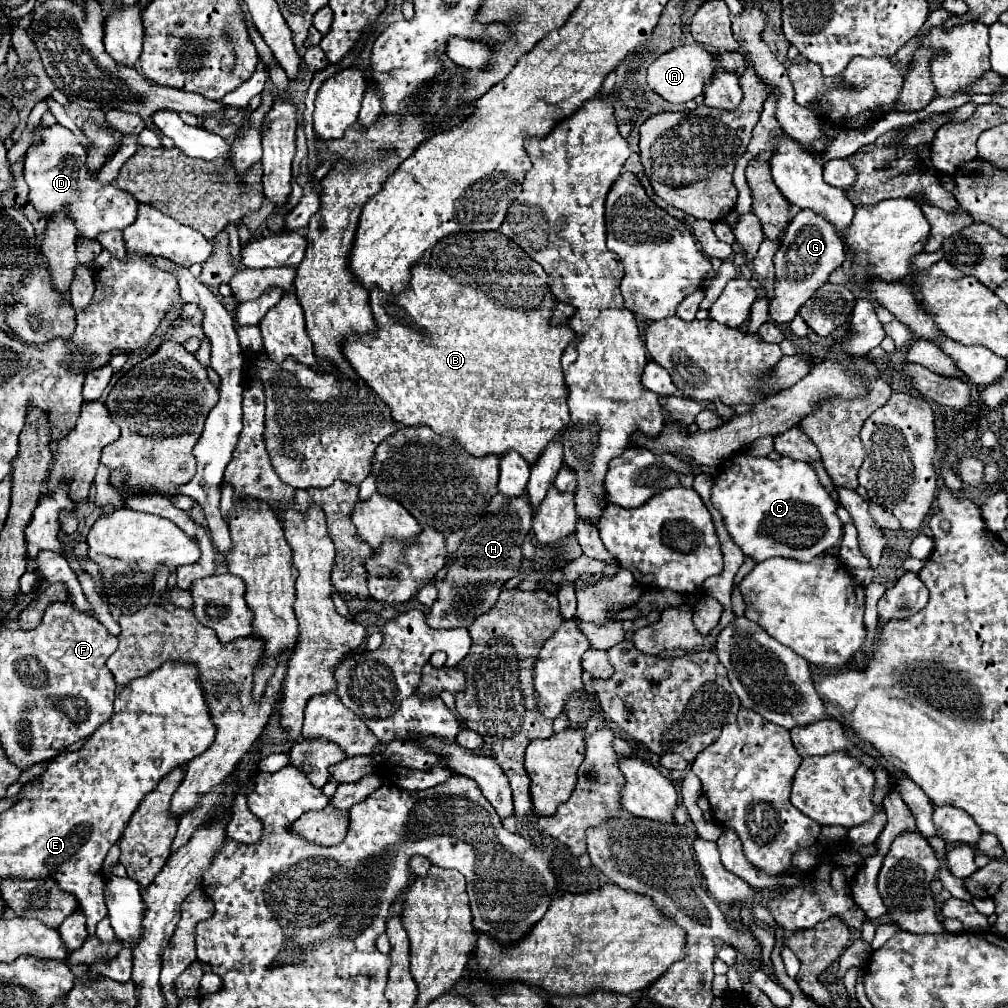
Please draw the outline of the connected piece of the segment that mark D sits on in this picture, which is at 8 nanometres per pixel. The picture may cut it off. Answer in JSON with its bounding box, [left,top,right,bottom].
[25,124,137,240]

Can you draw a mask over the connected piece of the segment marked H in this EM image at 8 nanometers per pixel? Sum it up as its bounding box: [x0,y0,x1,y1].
[427,494,533,628]

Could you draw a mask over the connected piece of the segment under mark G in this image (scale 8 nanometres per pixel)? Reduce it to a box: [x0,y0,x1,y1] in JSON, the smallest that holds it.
[769,210,845,324]

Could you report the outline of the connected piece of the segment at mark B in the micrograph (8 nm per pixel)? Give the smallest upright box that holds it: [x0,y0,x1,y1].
[343,232,575,464]

